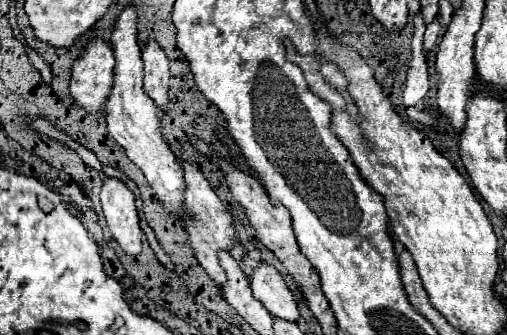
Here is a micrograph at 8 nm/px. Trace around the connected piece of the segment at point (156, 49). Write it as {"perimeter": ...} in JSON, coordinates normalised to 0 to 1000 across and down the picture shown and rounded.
{"perimeter":[[[292,119],[280,155],[284,179],[284,275],[312,310],[331,310],[331,167],[308,119]]]}

